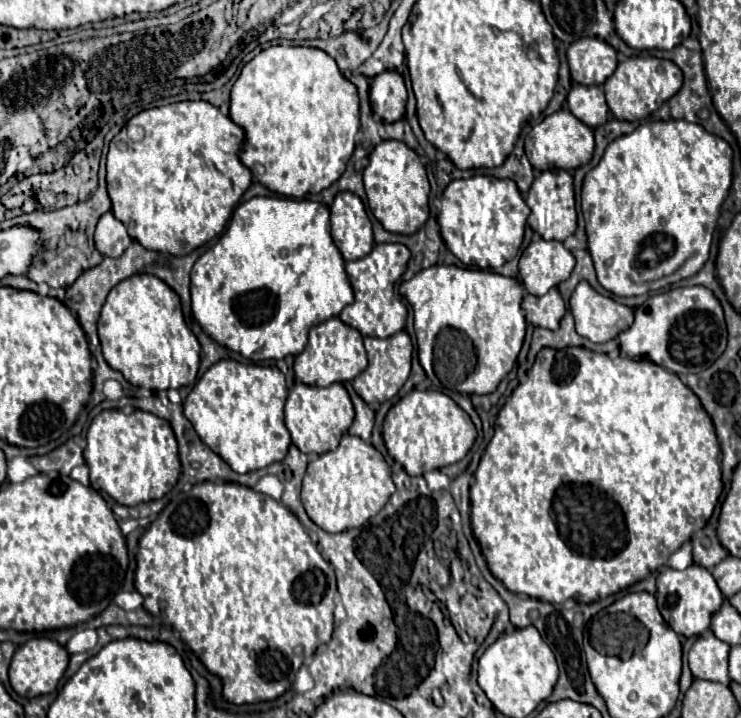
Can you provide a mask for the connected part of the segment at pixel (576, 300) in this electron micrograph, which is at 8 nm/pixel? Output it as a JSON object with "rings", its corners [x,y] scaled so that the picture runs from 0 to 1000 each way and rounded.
{"rings":[[[785,390],[769,415],[769,435],[777,446],[777,462],[799,476],[821,476],[856,448],[856,432],[807,409]]]}

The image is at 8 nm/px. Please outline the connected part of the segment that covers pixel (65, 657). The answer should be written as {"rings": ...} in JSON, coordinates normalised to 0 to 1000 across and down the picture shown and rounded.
{"rings":[[[43,889],[35,897],[24,900],[13,925],[13,955],[22,967],[35,972],[49,972],[57,967],[67,967],[76,961],[89,928],[92,928],[94,911],[86,900],[81,900],[70,889]]]}

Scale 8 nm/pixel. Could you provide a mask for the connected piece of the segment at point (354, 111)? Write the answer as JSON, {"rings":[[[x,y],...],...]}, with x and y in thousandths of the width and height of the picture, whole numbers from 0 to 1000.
{"rings":[[[367,64],[354,70],[327,95],[310,134],[310,164],[332,184],[324,223],[340,242],[367,267],[410,276],[413,270],[435,267],[467,237],[486,181],[486,145],[480,120],[462,106],[453,95],[453,84],[440,72],[432,72],[432,67]]]}

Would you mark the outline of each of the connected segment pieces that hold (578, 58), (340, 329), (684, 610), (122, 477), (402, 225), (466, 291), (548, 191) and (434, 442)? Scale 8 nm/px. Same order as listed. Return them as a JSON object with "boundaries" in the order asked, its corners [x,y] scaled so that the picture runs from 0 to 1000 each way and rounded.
{"boundaries":[[[[783,53],[767,67],[767,89],[772,111],[788,120],[810,120],[834,92],[831,70],[807,53]]],[[[445,443],[435,451],[426,451],[432,457],[421,457],[416,468],[416,482],[408,493],[399,496],[397,501],[397,518],[399,518],[399,526],[410,535],[418,535],[418,538],[443,538],[448,532],[470,532],[470,529],[478,529],[497,507],[494,501],[494,487],[491,487],[491,479],[489,479],[489,465],[483,460],[478,460],[475,454],[467,454],[459,443]]],[[[934,786],[934,788],[928,788],[920,797],[910,794],[910,791],[896,791],[888,799],[885,813],[888,813],[885,836],[888,836],[891,855],[896,858],[896,864],[901,866],[901,872],[912,883],[920,883],[926,889],[942,886],[950,877],[955,877],[961,855],[969,852],[974,838],[977,838],[977,830],[974,830],[974,825],[966,816],[964,802],[953,791],[947,791],[942,786]]],[[[138,571],[119,596],[113,638],[121,652],[121,674],[146,685],[167,705],[219,694],[235,680],[243,663],[240,616],[232,593],[227,585],[194,571],[181,571],[178,577]]],[[[540,195],[513,198],[491,237],[491,262],[502,298],[516,309],[524,323],[559,326],[578,304],[580,253],[567,217]]],[[[588,368],[567,376],[551,393],[543,393],[540,409],[559,432],[564,499],[586,538],[629,549],[661,549],[694,513],[710,465],[710,437],[702,429],[707,401],[696,387],[686,387],[669,379]]],[[[737,237],[731,240],[721,256],[715,259],[710,284],[715,287],[718,298],[713,301],[713,312],[721,323],[726,323],[734,334],[753,334],[761,337],[767,329],[777,323],[777,284],[775,284],[775,259],[772,245],[764,237]]],[[[586,543],[551,546],[524,571],[516,604],[524,632],[540,643],[553,663],[570,663],[578,655],[623,641],[642,613],[642,596],[634,579],[607,552]]]]}

